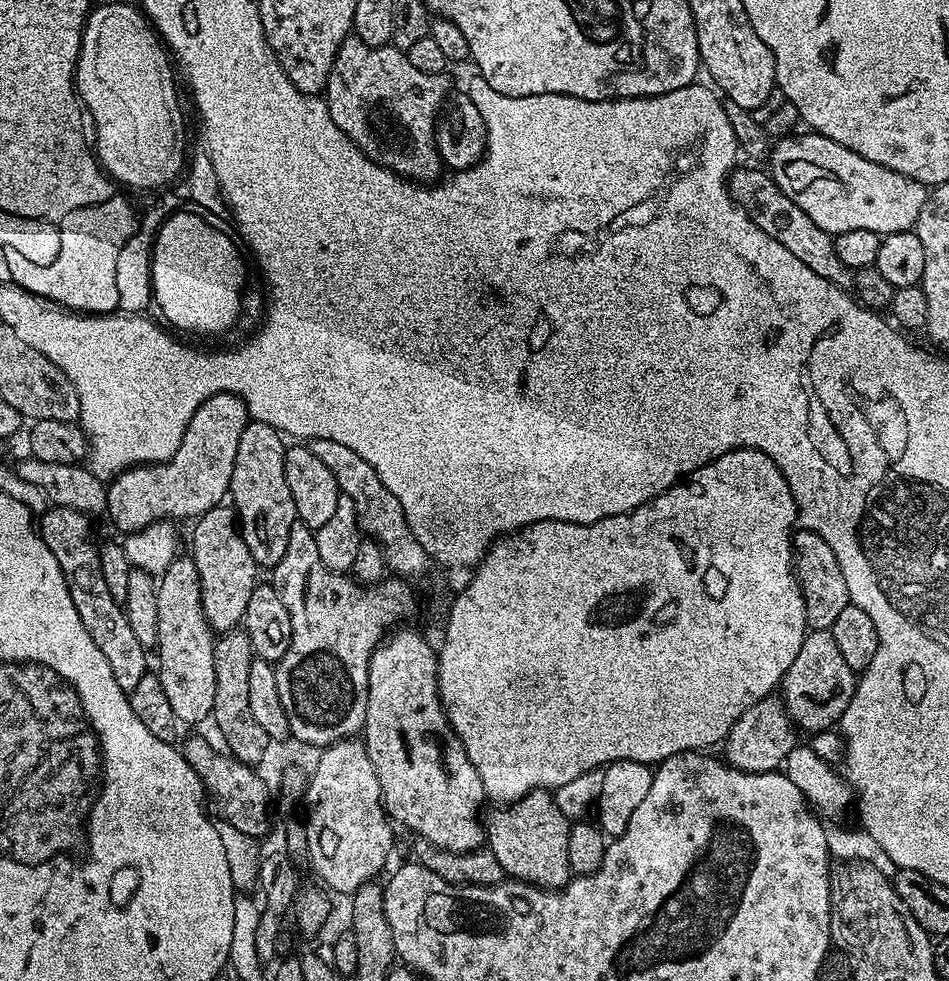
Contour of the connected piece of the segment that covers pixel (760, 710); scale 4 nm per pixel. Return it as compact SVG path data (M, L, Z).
M773 694L754 702L738 722L728 732L722 742L723 759L732 767L743 772L774 772L783 765L790 750L798 747L798 729L784 708L784 701L779 695Z

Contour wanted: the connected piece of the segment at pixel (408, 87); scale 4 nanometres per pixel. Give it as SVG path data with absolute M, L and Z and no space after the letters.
M355 34L344 40L344 45L334 58L334 66L328 75L326 99L334 126L354 142L374 163L388 168L406 180L436 182L441 179L442 161L436 148L436 125L445 100L450 95L447 75L426 74L410 63L407 51L392 44L366 46Z

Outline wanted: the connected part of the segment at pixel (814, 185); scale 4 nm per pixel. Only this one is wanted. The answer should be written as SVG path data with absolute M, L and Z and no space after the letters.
M789 134L775 141L770 152L770 175L782 190L807 216L814 226L822 226L822 230L831 232L833 237L846 230L874 230L881 238L892 232L906 232L915 229L918 214L928 200L929 189L914 178L906 178L906 174L898 174L886 166L878 166L878 162L870 162L862 158L862 154L854 154L854 150L846 150L846 146L838 146L825 136L807 134L796 136Z

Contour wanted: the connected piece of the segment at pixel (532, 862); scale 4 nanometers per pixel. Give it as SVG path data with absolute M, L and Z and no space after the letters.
M537 790L526 794L513 804L506 804L495 809L497 812L486 820L486 846L502 862L502 870L511 879L522 880L525 884L535 884L545 890L559 890L568 885L574 873L570 866L570 854L566 846L570 846L570 817L558 810L553 793L548 790Z

